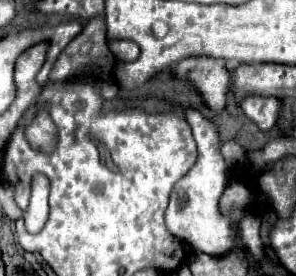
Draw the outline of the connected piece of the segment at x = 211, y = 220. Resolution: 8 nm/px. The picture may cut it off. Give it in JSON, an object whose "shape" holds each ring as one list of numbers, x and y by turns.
{"shape":[[194,109,186,111,186,119,198,145,198,161,172,189,170,205,166,209,166,227,174,237,188,245,196,245,208,255,226,255,232,249,236,233,232,221,218,215,218,199,222,197,222,191,228,183,228,165,220,155,220,141,214,123,210,123,202,113]]}

